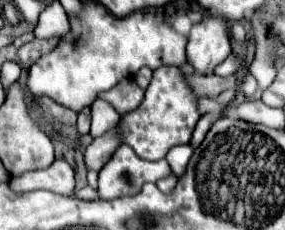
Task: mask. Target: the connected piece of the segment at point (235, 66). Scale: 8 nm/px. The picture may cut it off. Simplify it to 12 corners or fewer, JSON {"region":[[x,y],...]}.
{"region":[[238,55],[215,68],[214,74],[224,77],[226,73],[236,73],[242,65]]}

